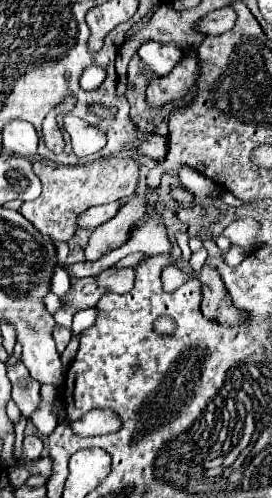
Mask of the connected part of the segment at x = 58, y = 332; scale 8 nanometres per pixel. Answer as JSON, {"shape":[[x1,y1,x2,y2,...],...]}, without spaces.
{"shape":[[55,325,53,330,53,338,56,344,56,348,59,354,63,353,66,349,70,339,72,336,71,329,59,327,59,325]]}

